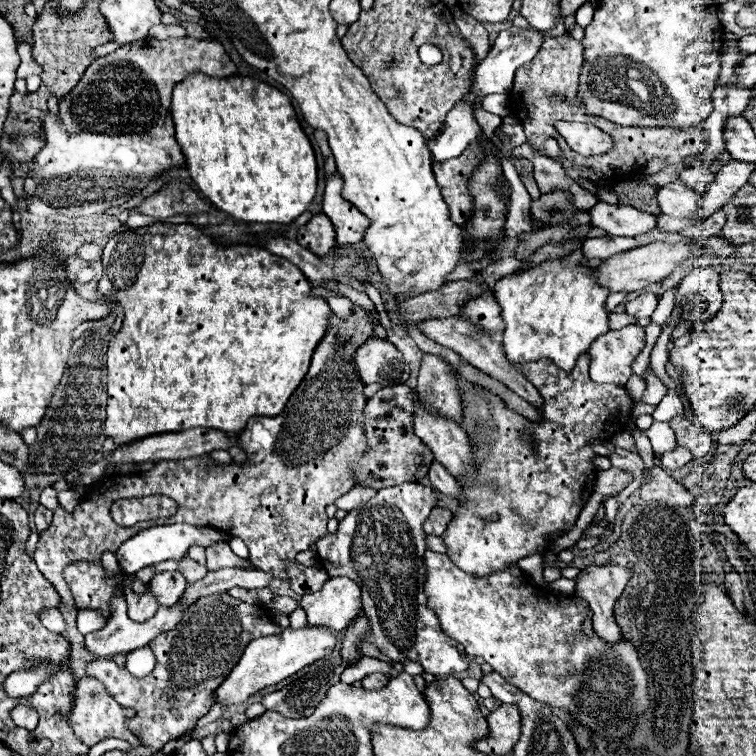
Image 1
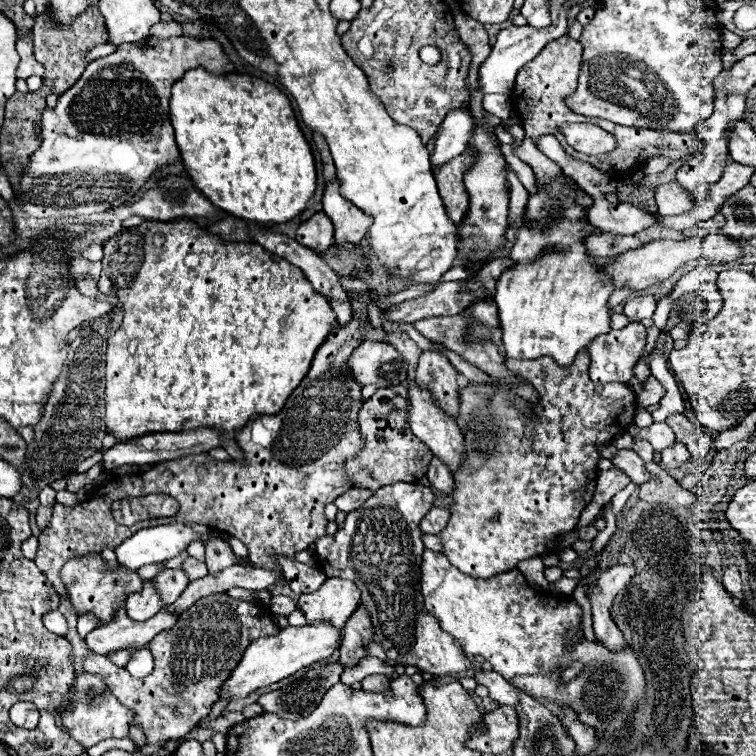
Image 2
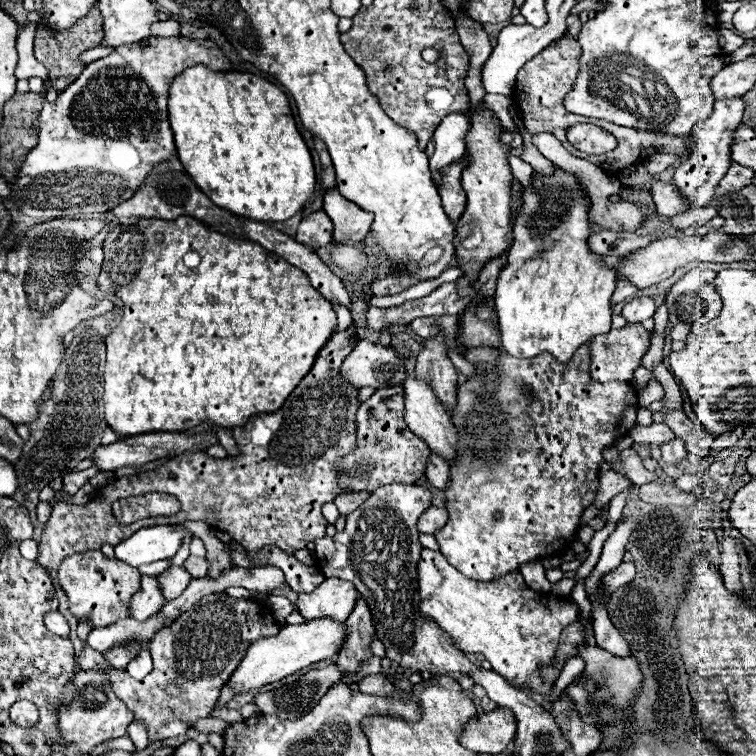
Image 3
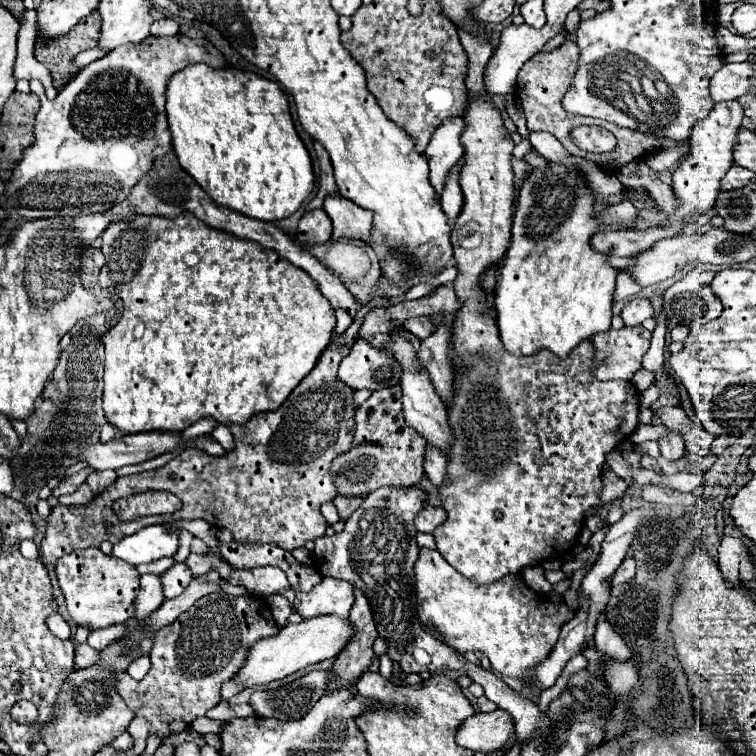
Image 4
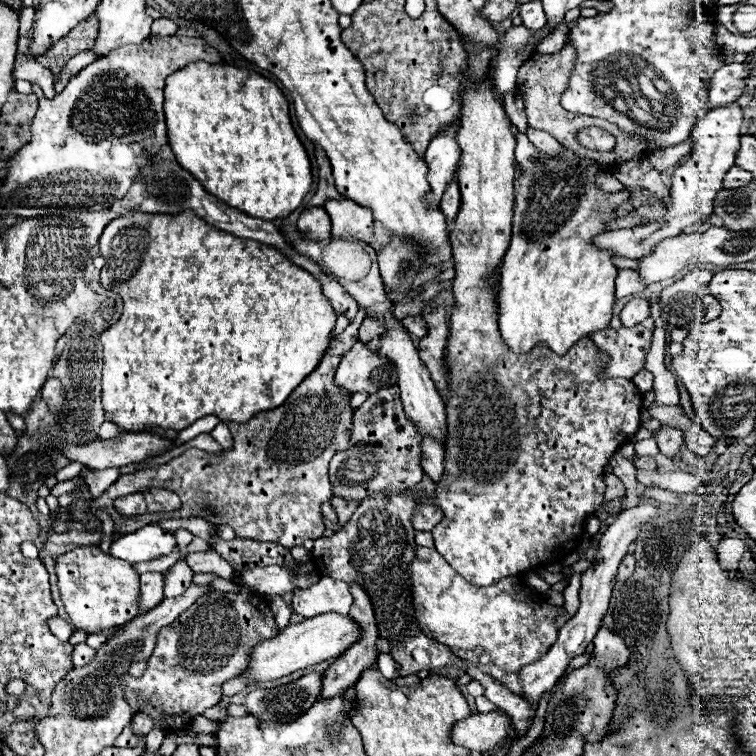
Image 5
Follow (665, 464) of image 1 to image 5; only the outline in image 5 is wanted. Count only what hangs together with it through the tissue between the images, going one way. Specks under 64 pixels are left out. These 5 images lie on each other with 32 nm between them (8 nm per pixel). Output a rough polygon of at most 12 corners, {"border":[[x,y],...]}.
{"border":[[662,426],[656,442],[662,454],[674,458],[684,442],[682,430]]}

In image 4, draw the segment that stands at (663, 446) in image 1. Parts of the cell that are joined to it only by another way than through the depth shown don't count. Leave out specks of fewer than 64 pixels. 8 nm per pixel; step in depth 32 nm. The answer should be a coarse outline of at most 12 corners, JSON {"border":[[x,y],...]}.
{"border":[[640,424],[632,436],[632,444],[658,440],[666,426]]}

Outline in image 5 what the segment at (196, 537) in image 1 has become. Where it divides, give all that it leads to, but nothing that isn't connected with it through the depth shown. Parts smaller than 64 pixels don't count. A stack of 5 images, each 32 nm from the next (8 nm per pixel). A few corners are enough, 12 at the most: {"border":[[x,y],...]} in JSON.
{"border":[[150,524],[114,540],[108,554],[134,562],[172,552],[172,532]]}

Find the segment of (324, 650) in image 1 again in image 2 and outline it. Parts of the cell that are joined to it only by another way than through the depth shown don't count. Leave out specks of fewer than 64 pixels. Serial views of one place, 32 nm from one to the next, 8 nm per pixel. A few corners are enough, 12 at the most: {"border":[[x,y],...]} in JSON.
{"border":[[286,626],[258,638],[220,694],[246,698],[330,658],[342,628]]}

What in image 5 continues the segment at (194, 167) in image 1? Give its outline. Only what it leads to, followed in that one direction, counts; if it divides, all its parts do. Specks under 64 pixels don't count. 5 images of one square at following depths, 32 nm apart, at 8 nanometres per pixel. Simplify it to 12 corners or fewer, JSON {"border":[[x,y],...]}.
{"border":[[190,62],[168,144],[220,202],[286,218],[312,186],[276,84]]}

